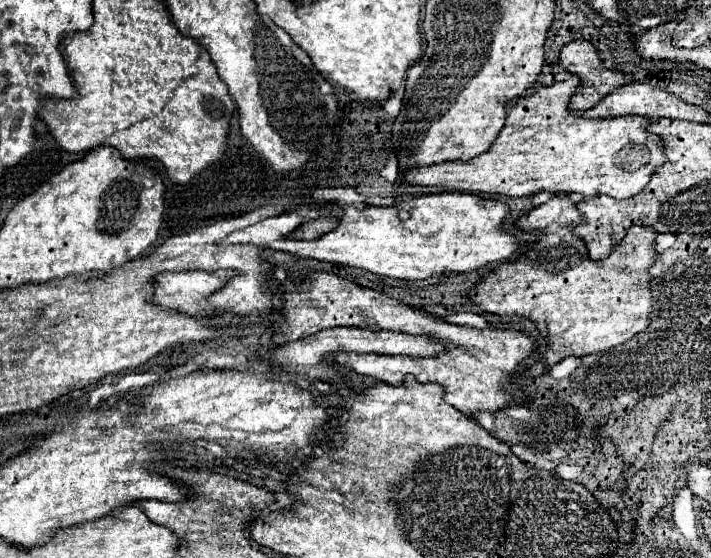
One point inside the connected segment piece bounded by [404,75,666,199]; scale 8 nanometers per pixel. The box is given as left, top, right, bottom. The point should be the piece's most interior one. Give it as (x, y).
(544, 146)

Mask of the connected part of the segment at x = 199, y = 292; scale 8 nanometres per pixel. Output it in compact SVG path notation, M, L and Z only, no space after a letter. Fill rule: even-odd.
M182 271L182 273L158 273L156 277L156 293L154 293L154 303L162 305L162 307L174 307L182 313L190 313L196 315L200 313L214 313L210 309L210 305L206 305L206 297L212 295L214 291L218 291L234 273L228 271Z

